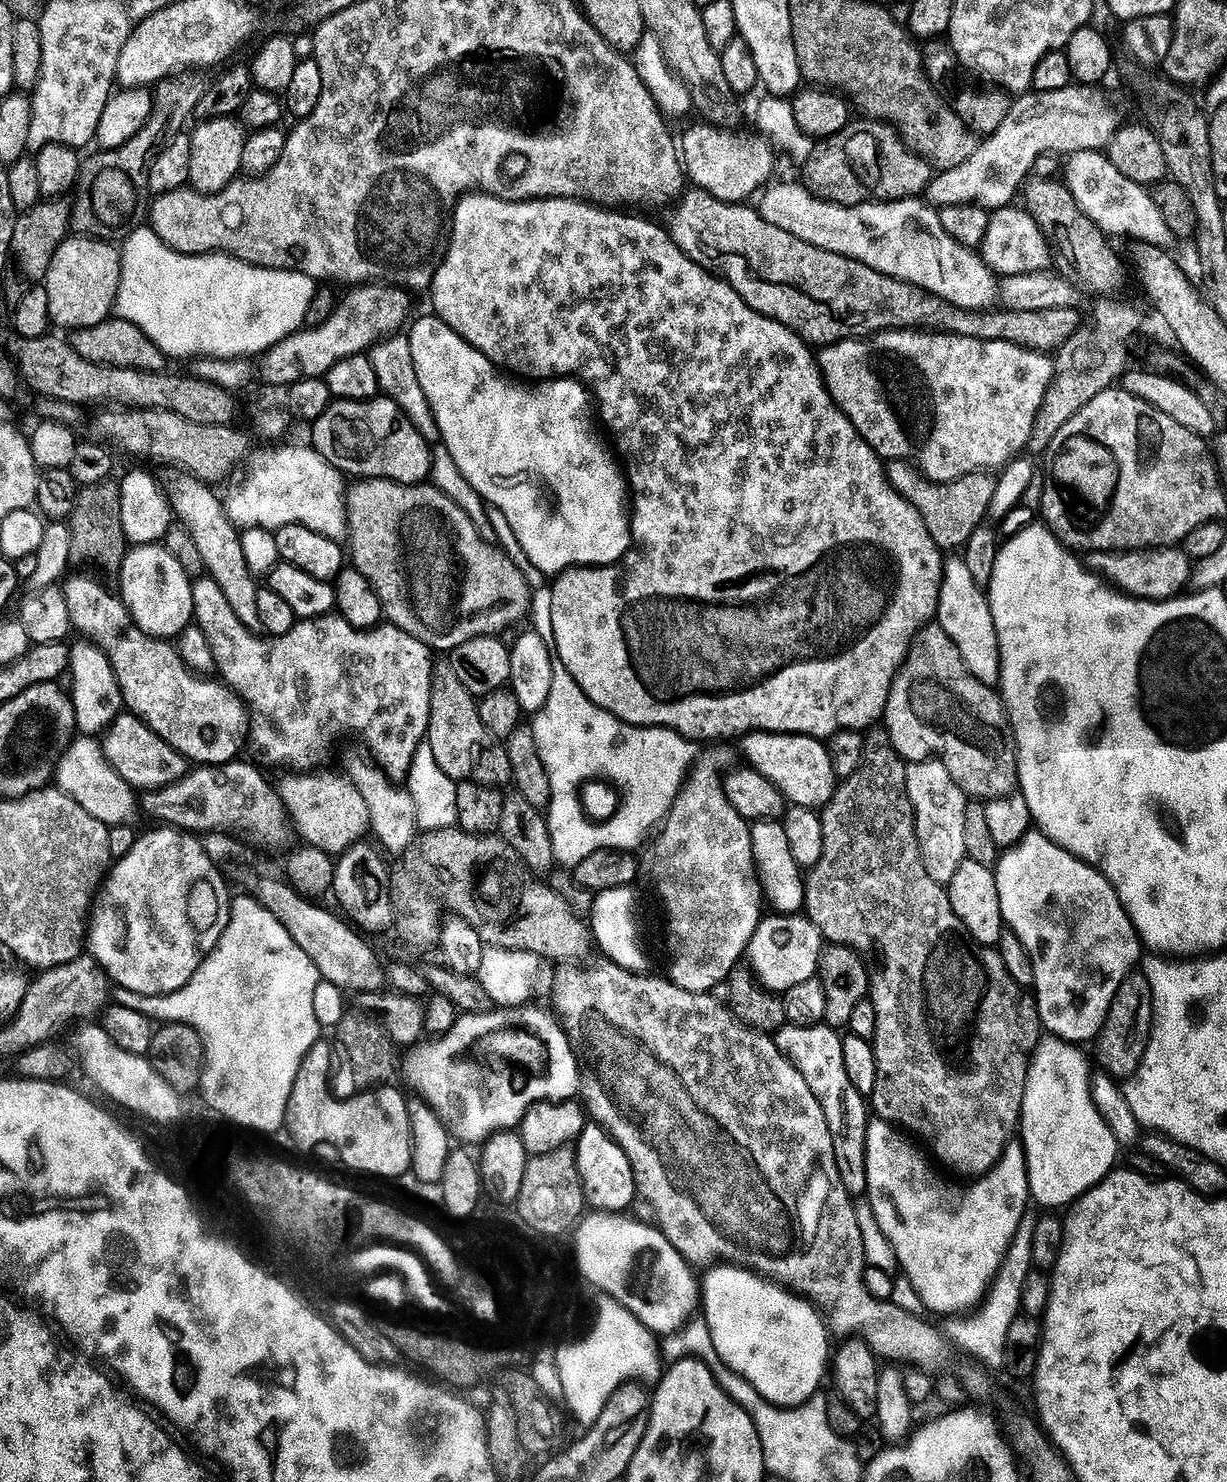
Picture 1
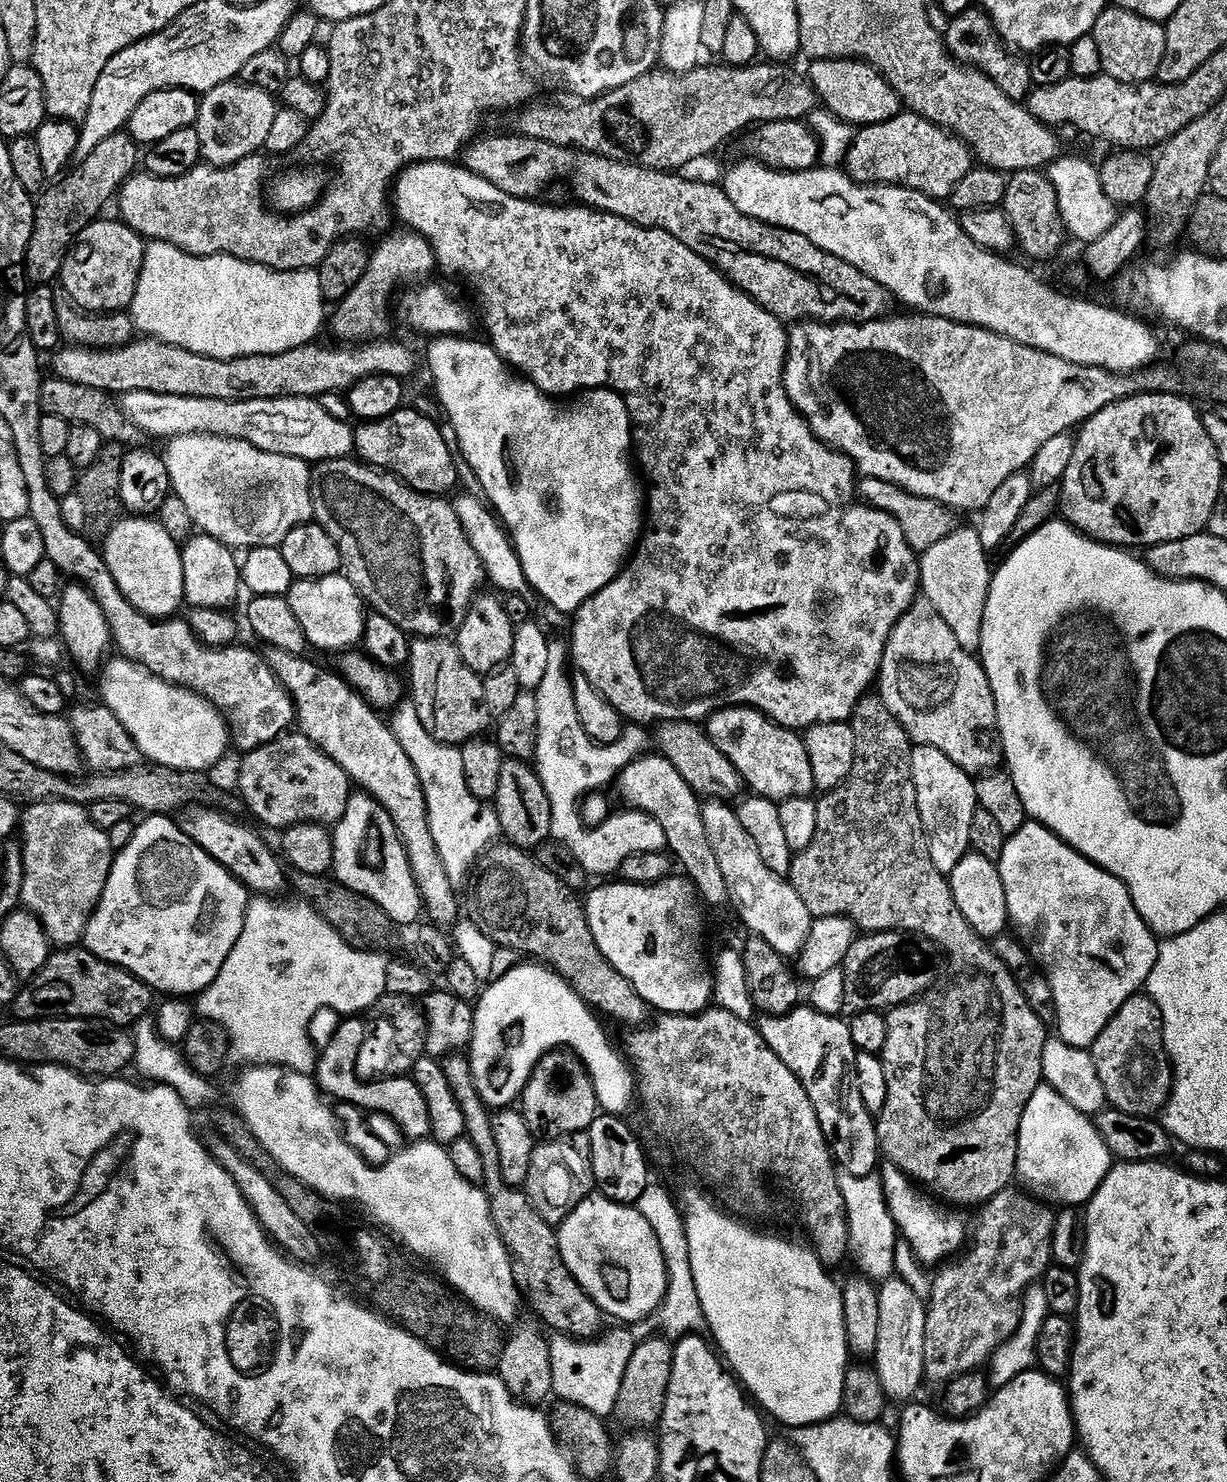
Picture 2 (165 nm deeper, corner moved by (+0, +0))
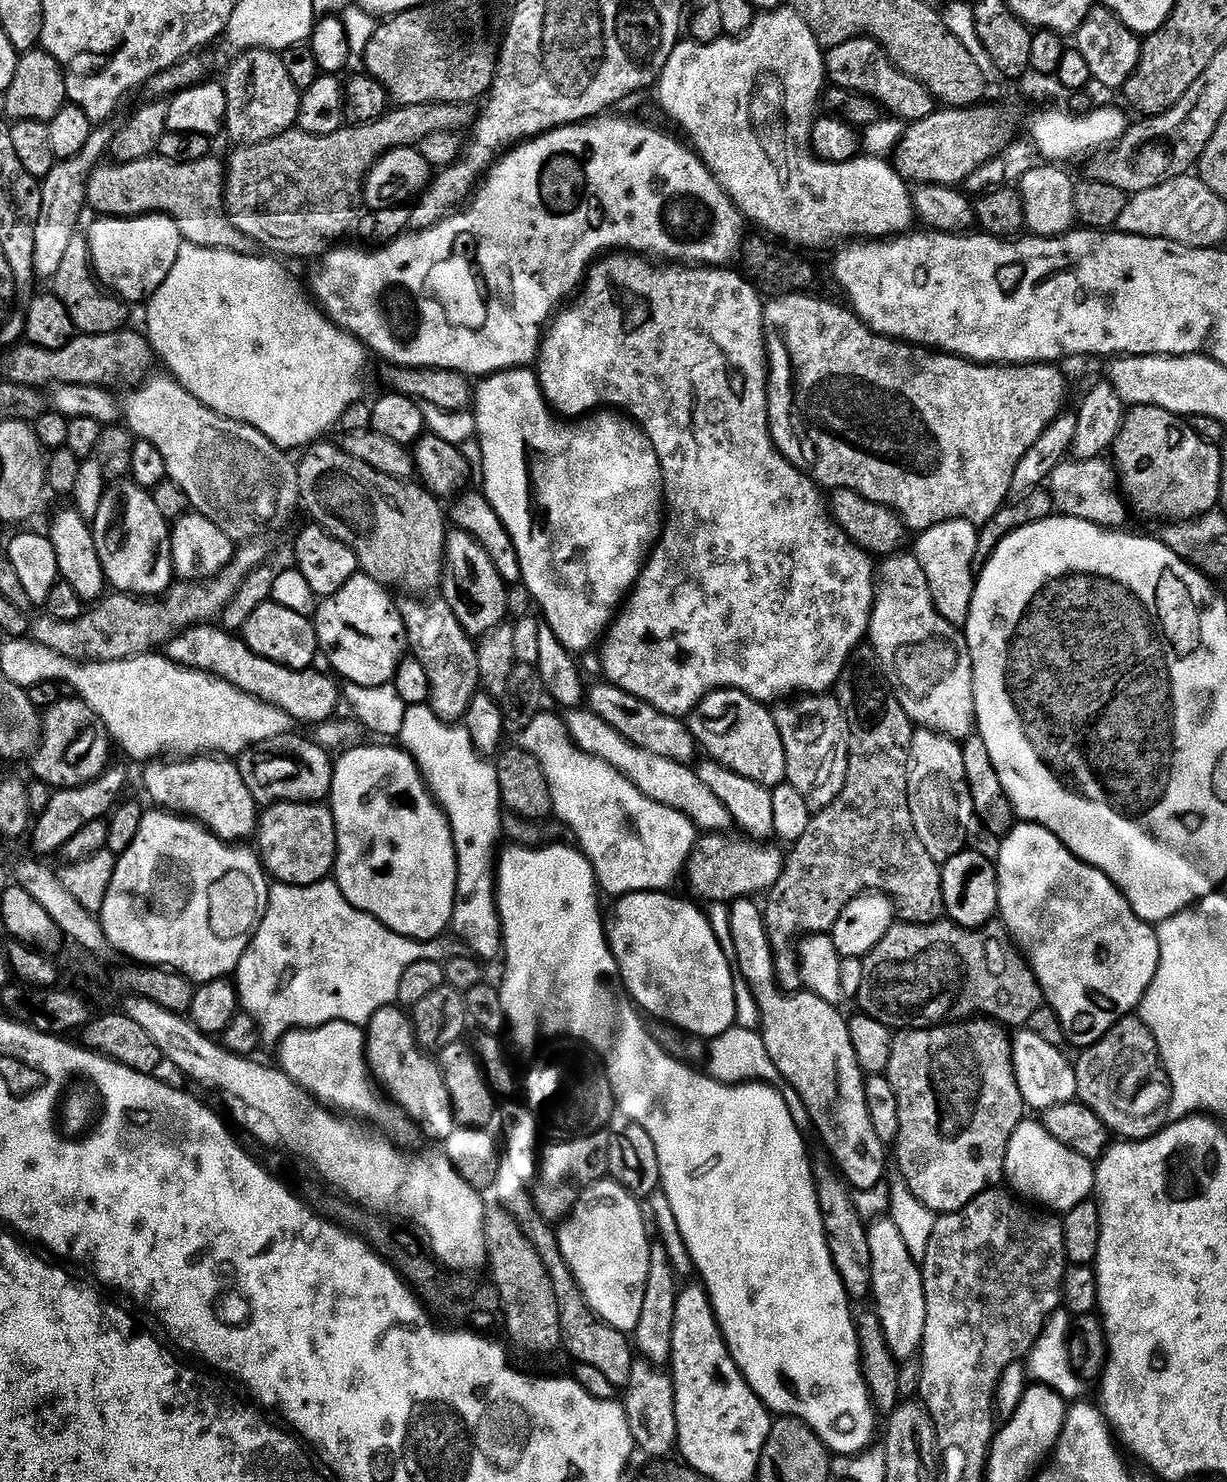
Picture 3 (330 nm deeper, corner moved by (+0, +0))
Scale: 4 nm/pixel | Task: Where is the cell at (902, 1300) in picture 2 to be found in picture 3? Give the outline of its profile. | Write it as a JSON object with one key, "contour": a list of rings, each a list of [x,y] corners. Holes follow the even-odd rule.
{"contour":[[[876,1218],[867,1225],[870,1242],[870,1258],[872,1259],[872,1296],[876,1304],[875,1311],[880,1315],[882,1328],[886,1330],[886,1342],[890,1342],[890,1350],[896,1359],[903,1362],[911,1360],[924,1344],[926,1330],[926,1290],[924,1289],[924,1273],[921,1265],[911,1257],[902,1233],[889,1218]]]}

